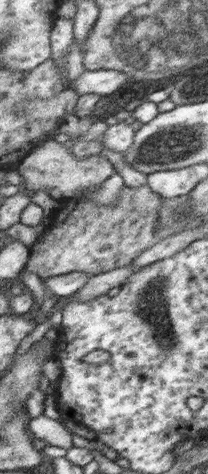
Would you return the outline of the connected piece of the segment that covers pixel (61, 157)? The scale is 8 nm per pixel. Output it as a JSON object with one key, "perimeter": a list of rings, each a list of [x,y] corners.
{"perimeter":[[[46,140],[28,154],[16,171],[22,176],[25,190],[36,195],[38,190],[44,189],[48,197],[57,202],[78,196],[88,188],[102,185],[117,172],[112,161],[100,153],[83,159],[77,158],[77,153],[73,156],[70,148],[64,147],[64,144],[57,140]]]}

